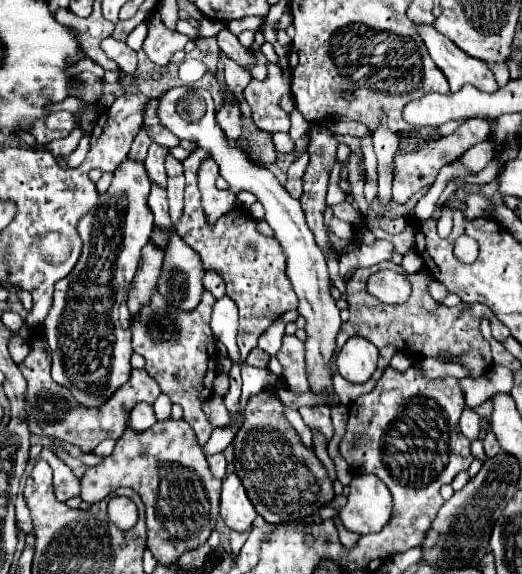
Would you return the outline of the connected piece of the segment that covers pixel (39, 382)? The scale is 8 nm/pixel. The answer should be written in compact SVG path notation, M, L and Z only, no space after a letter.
M35 327L29 337L29 355L19 363L19 369L23 377L27 379L27 425L31 435L41 437L55 437L59 441L73 443L81 447L83 451L91 453L103 439L119 439L125 429L125 417L135 407L135 403L145 401L153 403L157 399L159 385L151 375L147 375L145 369L131 369L131 379L125 383L125 387L119 387L103 407L83 407L75 401L71 391L67 387L57 385L51 375L51 349L47 347L47 339L43 335L41 327Z

